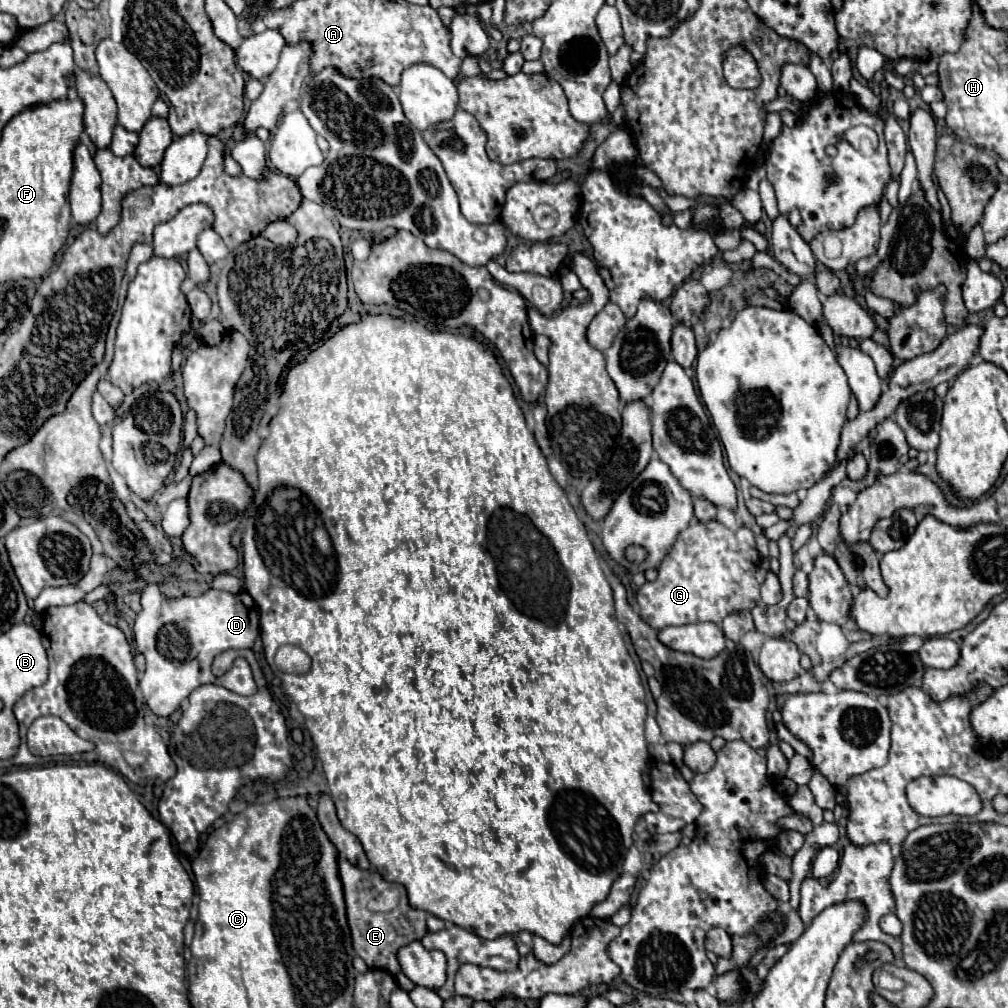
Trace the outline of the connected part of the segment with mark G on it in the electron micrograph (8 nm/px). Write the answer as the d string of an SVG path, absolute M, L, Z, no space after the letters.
M692 521L664 557L658 579L640 587L636 597L640 617L650 627L664 629L696 621L720 625L730 613L750 611L760 603L760 583L754 579L758 561L756 541L750 529L740 527L738 531L730 531L716 521Z

